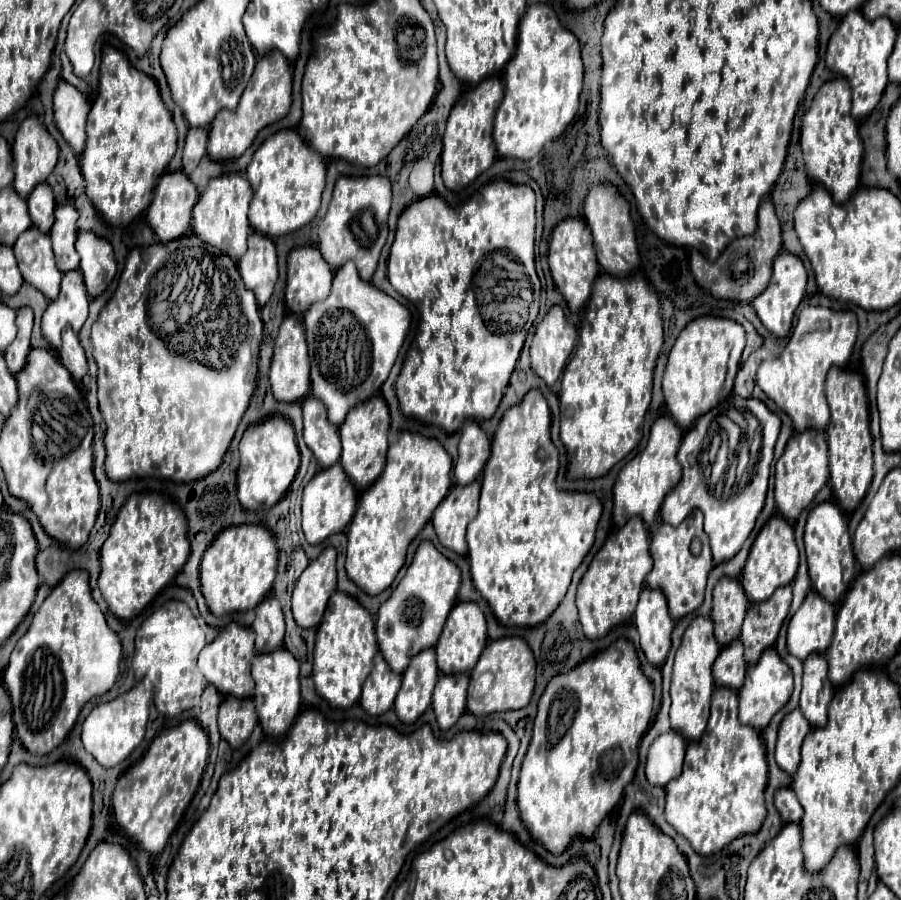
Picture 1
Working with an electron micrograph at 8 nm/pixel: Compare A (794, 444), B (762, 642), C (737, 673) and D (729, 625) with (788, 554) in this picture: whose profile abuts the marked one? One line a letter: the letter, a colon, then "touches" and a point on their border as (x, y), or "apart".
A: touches (785, 518)
B: touches (771, 595)
C: apart
D: touches (744, 590)

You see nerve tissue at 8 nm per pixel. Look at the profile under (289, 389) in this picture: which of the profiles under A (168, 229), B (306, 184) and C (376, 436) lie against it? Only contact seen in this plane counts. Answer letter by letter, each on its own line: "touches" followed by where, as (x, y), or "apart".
A: apart
B: apart
C: apart

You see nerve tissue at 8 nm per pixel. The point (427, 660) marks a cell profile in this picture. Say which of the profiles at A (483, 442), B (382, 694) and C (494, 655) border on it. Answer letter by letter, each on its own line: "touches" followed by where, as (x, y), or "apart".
A: apart
B: touches (397, 691)
C: apart

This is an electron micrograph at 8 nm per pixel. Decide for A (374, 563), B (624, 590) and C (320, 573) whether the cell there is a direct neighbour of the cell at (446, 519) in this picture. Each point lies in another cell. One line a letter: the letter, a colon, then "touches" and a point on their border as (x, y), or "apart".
A: touches (439, 503)
B: apart
C: apart

